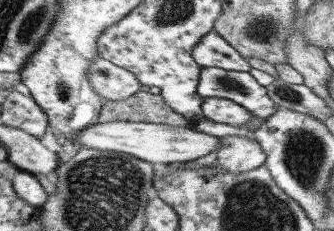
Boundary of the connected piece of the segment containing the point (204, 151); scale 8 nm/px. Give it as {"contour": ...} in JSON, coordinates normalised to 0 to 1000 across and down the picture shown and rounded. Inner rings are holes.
{"contour":[[[338,524],[290,532],[266,558],[228,576],[228,610],[243,641],[296,654],[350,654],[485,719],[530,701],[560,706],[608,680],[644,649],[659,649],[659,589],[590,571],[563,545],[512,545],[431,528]]]}

